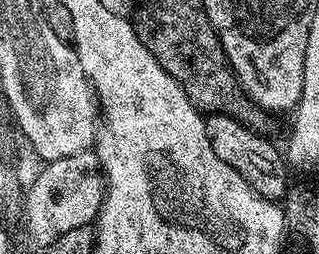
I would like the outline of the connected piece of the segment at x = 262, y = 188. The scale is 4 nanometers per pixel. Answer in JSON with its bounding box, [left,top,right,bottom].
[205,113,291,202]

